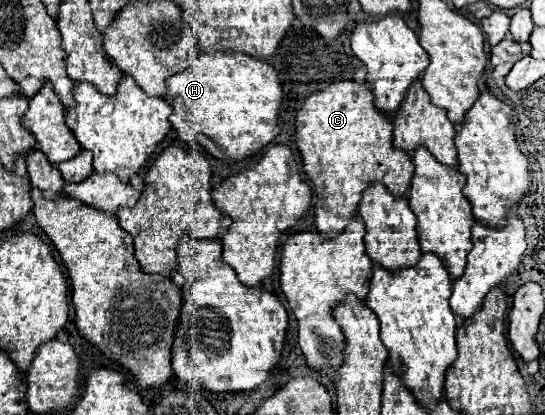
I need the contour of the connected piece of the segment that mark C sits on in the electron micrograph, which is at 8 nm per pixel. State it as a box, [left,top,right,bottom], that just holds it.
[296,78,414,236]

